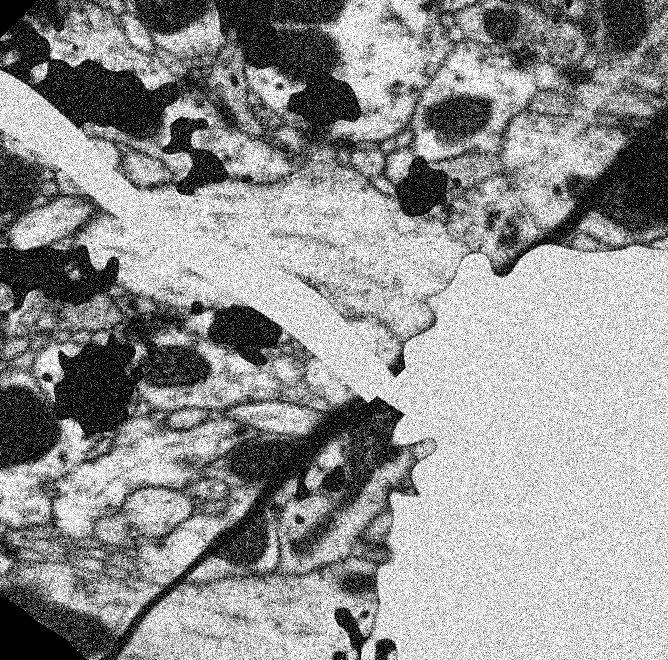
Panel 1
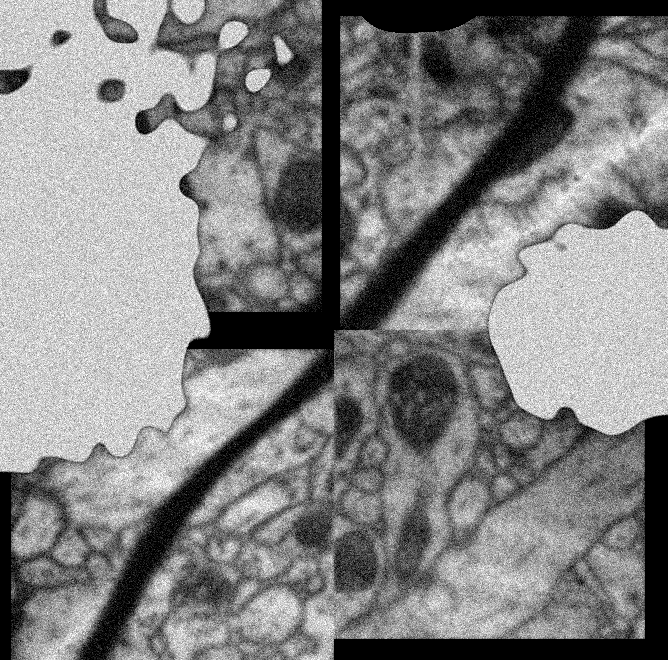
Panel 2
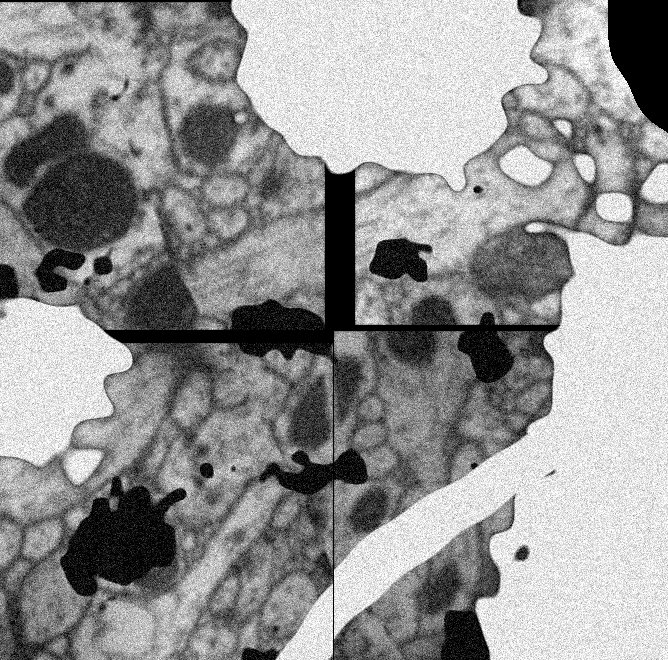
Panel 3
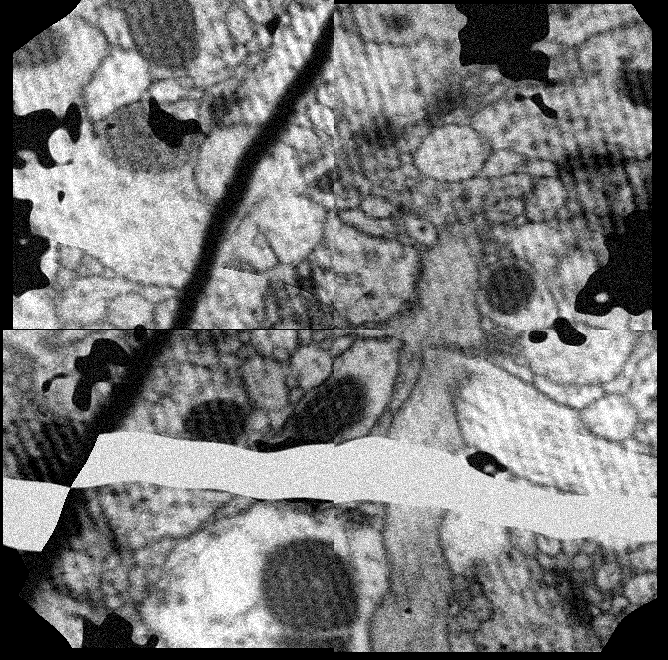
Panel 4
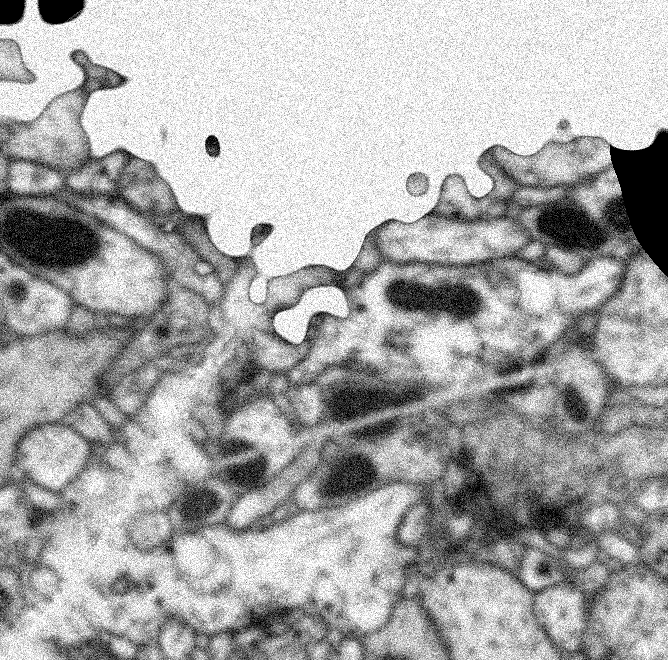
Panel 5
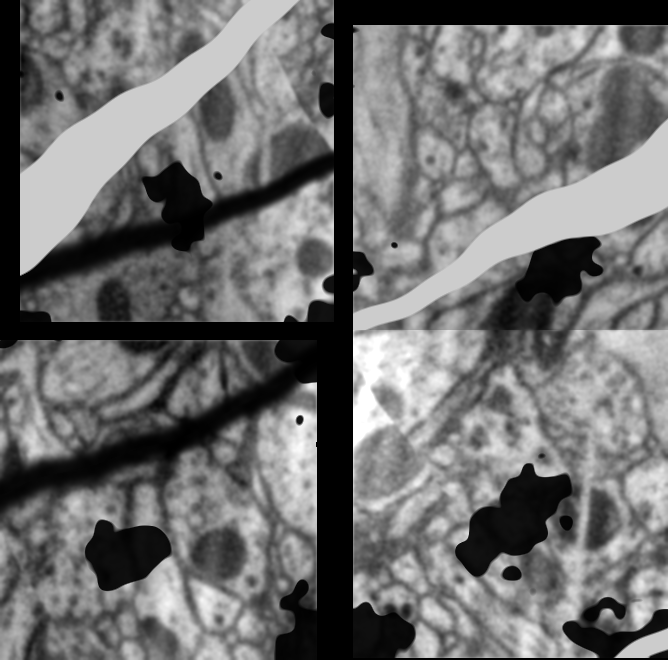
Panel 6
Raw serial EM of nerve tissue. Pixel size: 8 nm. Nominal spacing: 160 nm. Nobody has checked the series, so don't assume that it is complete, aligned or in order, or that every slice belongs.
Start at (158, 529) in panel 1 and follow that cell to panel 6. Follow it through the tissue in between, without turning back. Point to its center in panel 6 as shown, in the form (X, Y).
(655, 489)

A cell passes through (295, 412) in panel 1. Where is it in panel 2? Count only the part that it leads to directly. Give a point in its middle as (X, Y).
(290, 488)

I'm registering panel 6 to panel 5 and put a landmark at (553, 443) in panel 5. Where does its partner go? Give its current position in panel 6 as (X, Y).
(153, 295)

